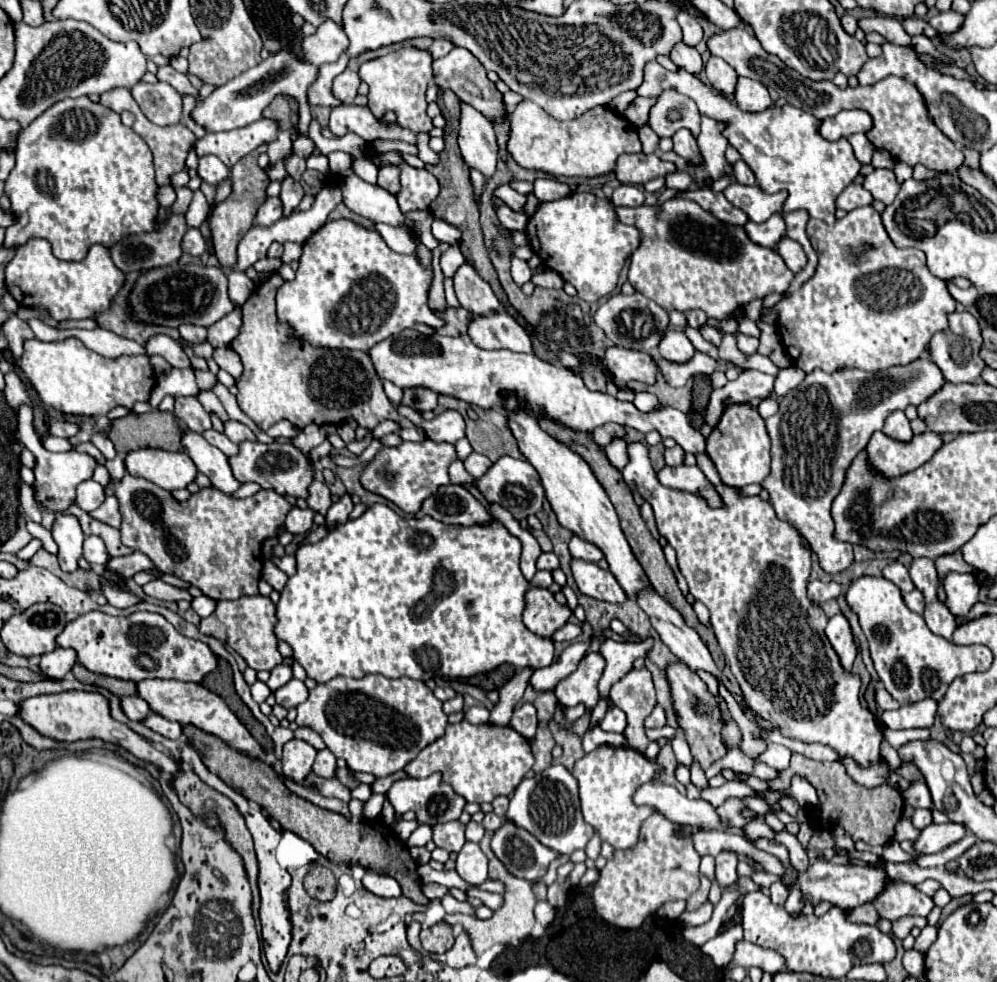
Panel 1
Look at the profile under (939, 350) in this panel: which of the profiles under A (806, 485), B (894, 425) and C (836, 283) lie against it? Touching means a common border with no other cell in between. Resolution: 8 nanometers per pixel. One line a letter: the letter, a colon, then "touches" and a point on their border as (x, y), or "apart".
A: touches (936, 365)
B: apart
C: touches (939, 330)

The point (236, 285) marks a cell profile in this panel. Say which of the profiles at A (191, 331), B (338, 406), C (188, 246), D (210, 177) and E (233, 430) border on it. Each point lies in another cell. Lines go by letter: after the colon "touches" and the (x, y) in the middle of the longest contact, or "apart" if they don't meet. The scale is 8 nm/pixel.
A: apart
B: touches (249, 296)
C: apart
D: apart
E: apart

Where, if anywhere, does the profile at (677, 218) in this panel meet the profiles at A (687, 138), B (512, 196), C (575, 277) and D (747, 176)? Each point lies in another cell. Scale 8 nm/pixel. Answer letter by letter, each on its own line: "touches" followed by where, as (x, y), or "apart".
A: apart
B: apart
C: touches (631, 225)
D: apart

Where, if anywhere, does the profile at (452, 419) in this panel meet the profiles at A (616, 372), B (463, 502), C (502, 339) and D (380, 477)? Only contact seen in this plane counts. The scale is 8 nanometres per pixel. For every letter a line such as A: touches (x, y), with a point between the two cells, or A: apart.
A: apart
B: apart
C: apart
D: touches (439, 442)

